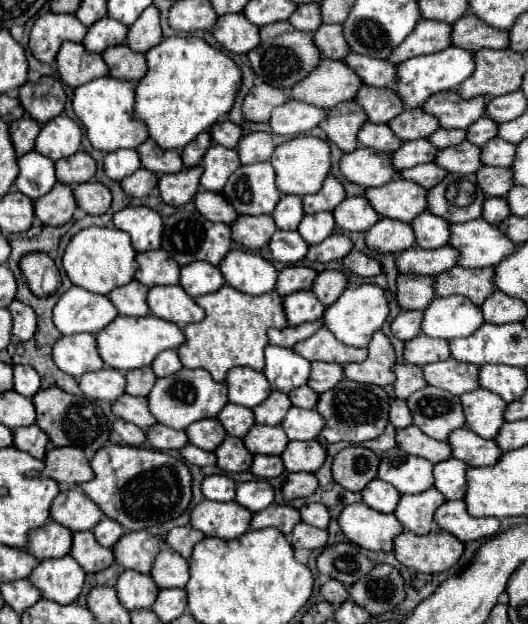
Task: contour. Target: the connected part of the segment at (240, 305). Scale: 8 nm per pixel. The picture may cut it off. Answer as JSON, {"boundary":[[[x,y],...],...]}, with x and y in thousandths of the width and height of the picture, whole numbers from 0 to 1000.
{"boundary":[[[424,457],[409,470],[375,476],[371,486],[390,498],[390,511],[348,527],[352,550],[337,559],[345,585],[360,591],[390,591],[409,611],[424,611],[439,588],[477,588],[496,595],[500,559],[508,553],[504,530],[511,524],[538,527],[545,521],[534,476],[523,466],[477,476],[436,457]]]}

